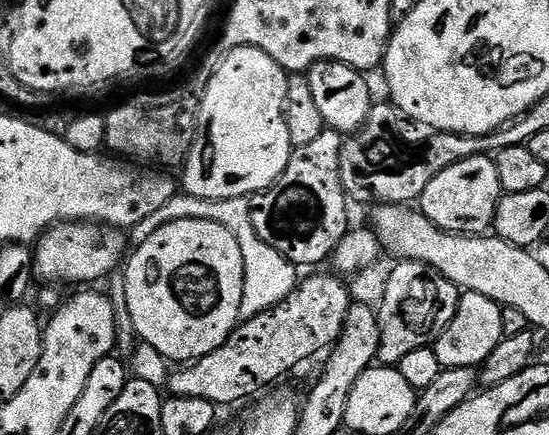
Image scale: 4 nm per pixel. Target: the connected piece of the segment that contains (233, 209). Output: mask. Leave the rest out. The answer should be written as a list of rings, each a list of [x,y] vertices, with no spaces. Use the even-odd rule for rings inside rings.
[[[177,194],[165,202],[165,206],[159,207],[149,218],[137,222],[137,226],[129,229],[129,240],[132,245],[138,246],[145,242],[145,238],[153,238],[161,226],[178,220],[208,220],[217,222],[237,238],[237,246],[241,246],[241,258],[245,266],[245,282],[241,294],[241,313],[254,314],[264,312],[270,308],[276,308],[295,288],[297,283],[296,265],[290,264],[269,242],[261,242],[257,238],[257,230],[253,230],[253,218],[251,217],[251,202],[246,196],[241,198],[225,198],[224,200],[202,200],[196,196]]]

